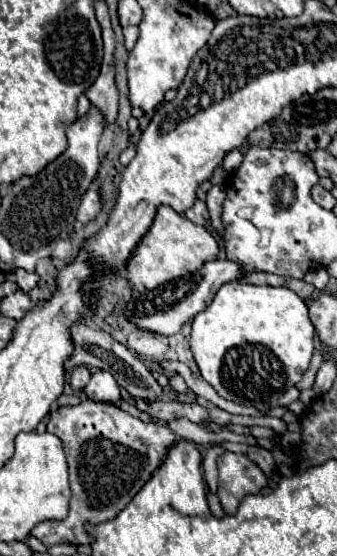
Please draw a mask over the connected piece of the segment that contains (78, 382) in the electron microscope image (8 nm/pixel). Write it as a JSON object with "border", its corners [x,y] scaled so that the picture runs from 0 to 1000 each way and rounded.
{"border":[[[252,656],[223,660],[217,671],[211,671],[211,685],[205,685],[211,700],[217,700],[217,703],[240,703],[240,700],[264,689],[264,678],[270,678],[270,671],[264,671],[264,664],[258,664]]]}

